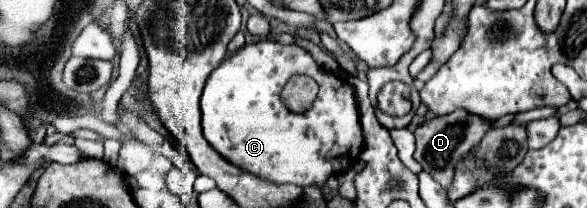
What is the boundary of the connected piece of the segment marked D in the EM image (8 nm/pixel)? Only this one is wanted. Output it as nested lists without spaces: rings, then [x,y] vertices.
[[[456,110],[448,116],[432,116],[432,118],[424,120],[420,126],[416,126],[416,130],[414,130],[414,136],[416,136],[414,160],[418,164],[422,164],[422,168],[436,182],[440,182],[444,188],[448,188],[448,184],[452,182],[452,176],[454,176],[454,164],[458,162],[458,156],[472,150],[494,124],[496,124],[496,120],[480,120],[480,116],[472,116],[470,112],[464,112],[464,110]]]

